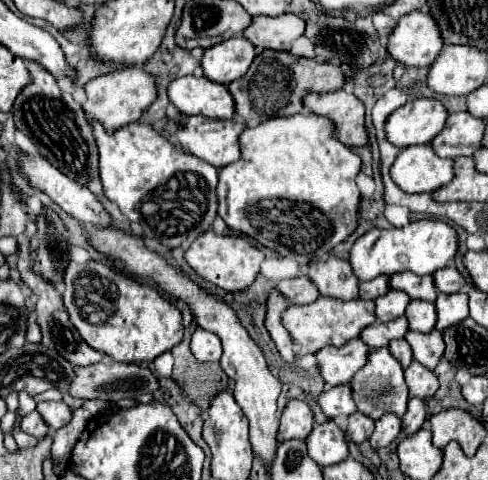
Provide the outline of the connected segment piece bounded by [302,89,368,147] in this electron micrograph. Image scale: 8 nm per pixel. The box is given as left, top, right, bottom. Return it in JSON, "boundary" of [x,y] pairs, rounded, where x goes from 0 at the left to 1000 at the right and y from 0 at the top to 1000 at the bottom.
{"boundary":[[[635,194],[623,206],[623,223],[656,244],[668,244],[684,260],[684,285],[709,306],[742,306],[754,298],[746,269],[746,219],[721,194]]]}

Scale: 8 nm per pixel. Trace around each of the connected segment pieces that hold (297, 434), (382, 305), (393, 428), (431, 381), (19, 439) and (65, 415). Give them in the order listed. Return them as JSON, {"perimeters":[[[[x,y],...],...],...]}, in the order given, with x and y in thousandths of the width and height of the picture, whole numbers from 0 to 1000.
{"perimeters":[[[[598,831],[574,869],[574,890],[566,902],[566,915],[594,919],[594,915],[627,915],[643,890],[643,865],[639,852],[611,831]]],[[[795,606],[791,615],[775,619],[766,631],[770,631],[770,644],[766,644],[770,665],[791,673],[799,665],[828,656],[828,644],[840,631],[840,619],[828,615],[828,606]]],[[[787,865],[783,873],[770,877],[770,890],[766,890],[766,902],[758,906],[758,927],[762,935],[783,935],[791,927],[799,927],[816,902],[820,902],[820,890],[824,890],[824,873],[816,865]]],[[[844,752],[836,769],[828,769],[832,781],[832,798],[840,810],[844,827],[861,827],[861,831],[877,831],[898,815],[898,785],[873,769],[865,756]]],[[[35,854],[31,856],[33,863],[33,885],[27,900],[27,910],[37,927],[39,933],[66,933],[74,929],[78,917],[49,900],[41,898],[39,883],[43,877],[43,869],[37,865]]],[[[86,835],[74,844],[74,856],[86,865],[94,885],[111,898],[119,890],[131,890],[148,873],[148,856],[131,835]]]]}

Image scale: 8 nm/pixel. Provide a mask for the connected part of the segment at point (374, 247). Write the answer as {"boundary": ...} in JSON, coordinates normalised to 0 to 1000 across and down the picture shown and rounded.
{"boundary":[[[861,456],[828,473],[758,477],[717,519],[717,552],[734,585],[758,585],[775,573],[807,573],[820,565],[844,565],[852,573],[881,573],[885,565],[914,556],[939,519],[934,481],[902,456]]]}

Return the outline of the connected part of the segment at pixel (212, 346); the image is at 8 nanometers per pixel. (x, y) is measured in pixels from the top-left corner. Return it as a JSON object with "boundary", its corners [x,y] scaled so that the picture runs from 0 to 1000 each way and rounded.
{"boundary":[[[402,681],[402,690],[393,694],[389,727],[406,752],[447,752],[455,740],[451,706],[439,694],[418,690],[414,681]]]}

